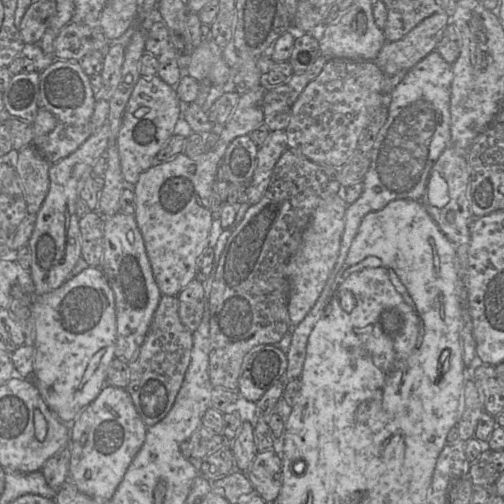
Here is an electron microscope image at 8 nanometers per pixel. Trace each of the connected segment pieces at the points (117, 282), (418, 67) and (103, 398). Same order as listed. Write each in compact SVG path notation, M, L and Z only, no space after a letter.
M120 211L112 217L103 218L103 253L99 268L114 294L117 328L115 357L129 363L145 340L162 293L156 284L134 215Z
M432 51L407 71L406 76L387 97L388 117L369 152L370 166L363 178L363 191L355 202L347 205L340 252L332 271L340 271L347 258L352 241L357 235L361 221L368 213L383 209L393 200L421 200L426 191L433 165L445 148L451 144L450 98L452 80L452 64L447 63L437 51Z
M105 384L98 397L70 424L69 479L80 492L107 503L142 447L147 428L127 390Z

